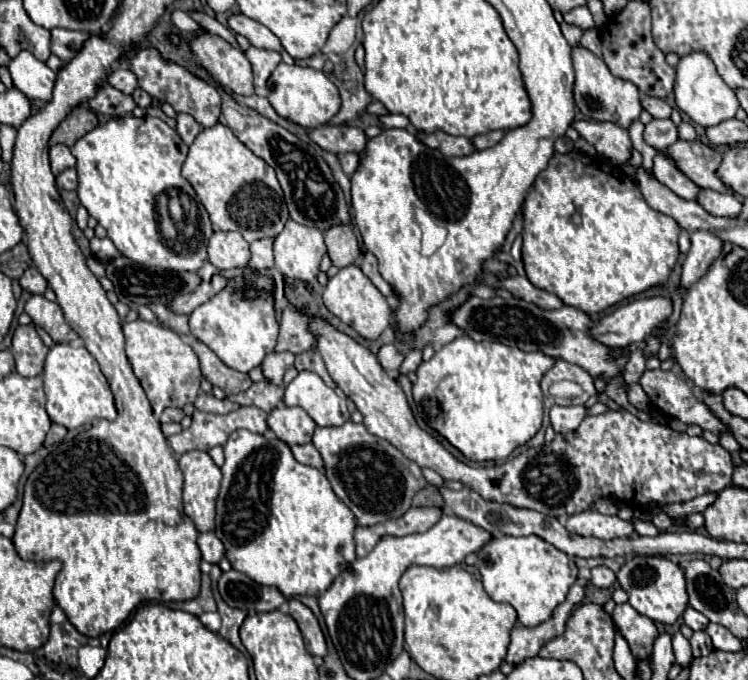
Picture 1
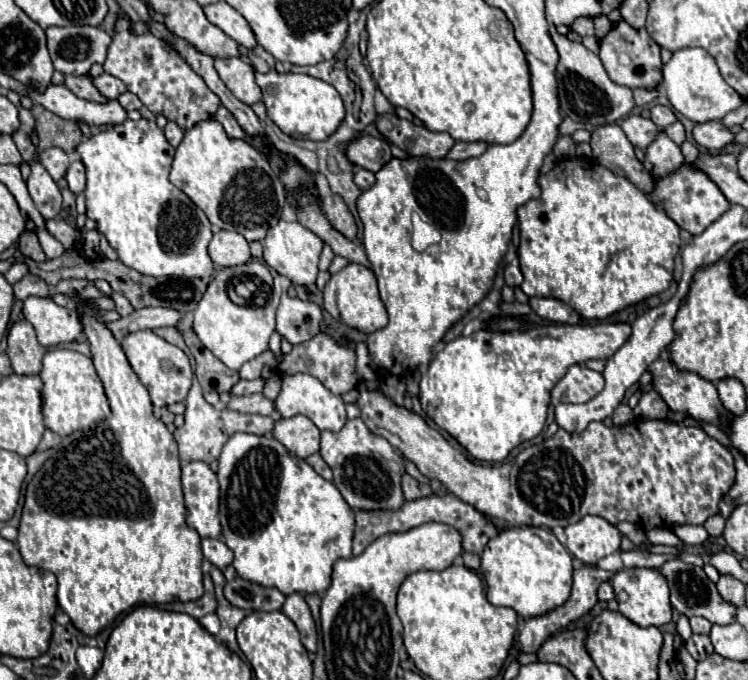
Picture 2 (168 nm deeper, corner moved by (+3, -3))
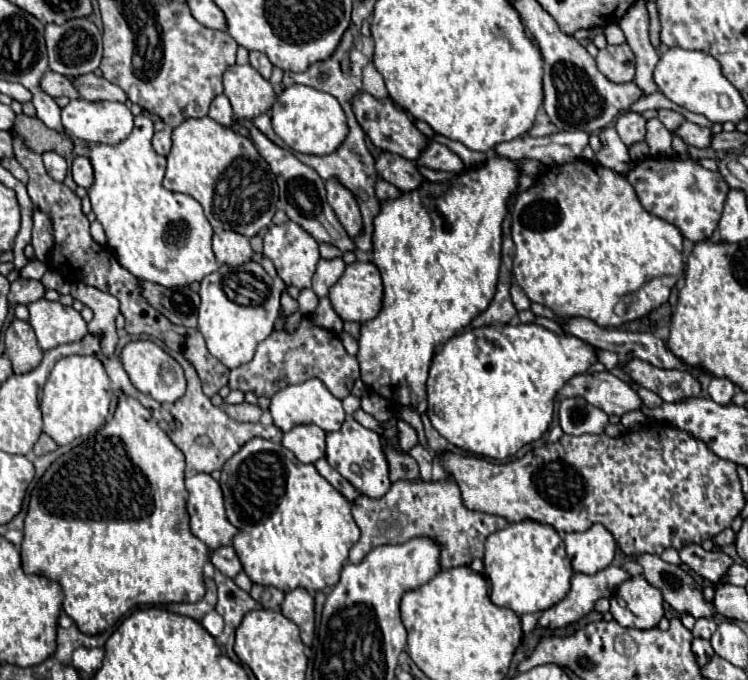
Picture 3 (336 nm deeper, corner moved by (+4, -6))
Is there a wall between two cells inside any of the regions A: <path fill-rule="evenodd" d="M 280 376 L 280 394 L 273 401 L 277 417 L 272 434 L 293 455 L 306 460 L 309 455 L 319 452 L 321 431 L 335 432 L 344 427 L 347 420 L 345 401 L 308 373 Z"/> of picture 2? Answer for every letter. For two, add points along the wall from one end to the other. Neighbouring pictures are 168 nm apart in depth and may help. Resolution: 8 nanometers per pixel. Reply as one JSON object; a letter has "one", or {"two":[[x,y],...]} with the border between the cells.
{"A":{"two":[[277,417],[287,418],[296,414],[304,414],[321,430]]}}

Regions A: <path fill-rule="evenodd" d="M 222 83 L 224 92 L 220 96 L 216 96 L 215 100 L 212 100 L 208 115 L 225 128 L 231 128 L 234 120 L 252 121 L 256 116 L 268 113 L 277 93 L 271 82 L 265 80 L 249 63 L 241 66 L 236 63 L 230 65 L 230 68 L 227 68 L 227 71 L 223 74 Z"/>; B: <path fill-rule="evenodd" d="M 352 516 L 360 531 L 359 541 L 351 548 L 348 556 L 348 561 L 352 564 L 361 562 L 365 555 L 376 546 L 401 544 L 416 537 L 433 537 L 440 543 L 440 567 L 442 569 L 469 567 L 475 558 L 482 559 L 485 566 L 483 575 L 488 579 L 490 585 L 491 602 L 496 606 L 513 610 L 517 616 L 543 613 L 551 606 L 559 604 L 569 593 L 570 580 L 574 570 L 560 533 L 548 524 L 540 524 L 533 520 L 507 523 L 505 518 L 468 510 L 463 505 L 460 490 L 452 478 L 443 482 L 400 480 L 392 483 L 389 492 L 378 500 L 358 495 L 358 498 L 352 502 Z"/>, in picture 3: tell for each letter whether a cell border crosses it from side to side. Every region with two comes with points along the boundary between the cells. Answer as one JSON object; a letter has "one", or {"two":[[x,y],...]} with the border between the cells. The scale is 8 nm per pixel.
{"A":{"two":[[222,93],[230,103],[235,119]]},"B":{"two":[[508,524],[494,531],[484,541],[482,559]]}}

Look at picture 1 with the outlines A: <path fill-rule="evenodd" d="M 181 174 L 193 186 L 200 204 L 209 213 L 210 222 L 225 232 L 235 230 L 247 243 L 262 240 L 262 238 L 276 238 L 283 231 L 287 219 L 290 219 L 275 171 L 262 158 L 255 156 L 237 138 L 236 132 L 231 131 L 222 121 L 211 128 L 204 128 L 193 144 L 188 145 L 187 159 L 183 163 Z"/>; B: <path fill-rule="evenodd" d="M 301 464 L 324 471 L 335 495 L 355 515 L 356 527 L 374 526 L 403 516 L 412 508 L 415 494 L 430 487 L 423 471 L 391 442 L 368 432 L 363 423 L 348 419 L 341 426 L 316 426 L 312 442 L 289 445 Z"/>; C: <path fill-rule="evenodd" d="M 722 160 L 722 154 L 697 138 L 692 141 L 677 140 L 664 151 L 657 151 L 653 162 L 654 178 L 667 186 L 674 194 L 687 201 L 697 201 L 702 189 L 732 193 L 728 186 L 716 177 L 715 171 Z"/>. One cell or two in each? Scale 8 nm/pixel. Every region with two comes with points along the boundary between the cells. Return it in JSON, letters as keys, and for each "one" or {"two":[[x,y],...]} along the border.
{"A":"one","B":{"two":[[312,442],[312,445],[322,459],[324,470]]},"C":{"two":[[664,151],[675,166],[701,189]]}}

